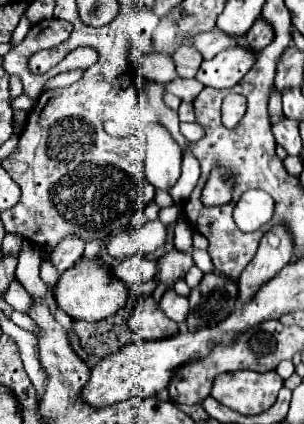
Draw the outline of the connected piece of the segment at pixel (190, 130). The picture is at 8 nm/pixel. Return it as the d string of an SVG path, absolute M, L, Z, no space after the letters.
M180 123L180 133L194 143L200 141L200 137L204 137L204 127L200 123Z

